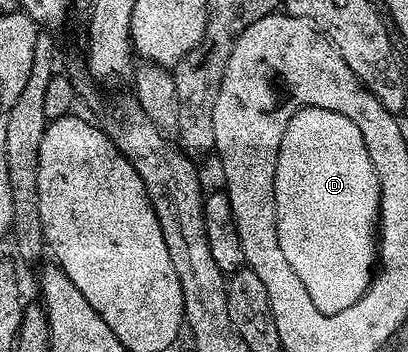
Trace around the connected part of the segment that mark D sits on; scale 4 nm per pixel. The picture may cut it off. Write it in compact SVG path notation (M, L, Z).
M304 107L285 127L280 148L310 148L310 180L274 180L280 250L322 314L342 313L364 295L377 265L380 188L360 130L350 118L324 107Z

